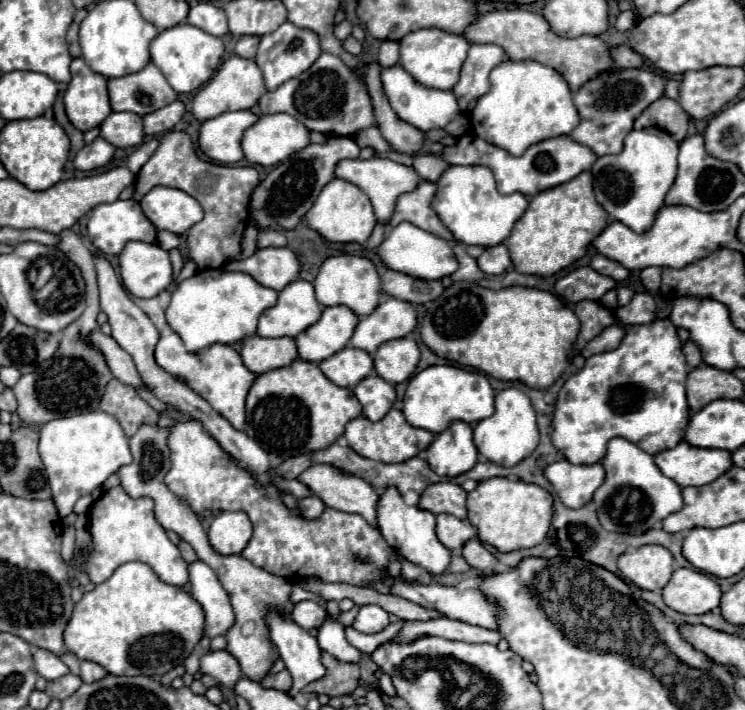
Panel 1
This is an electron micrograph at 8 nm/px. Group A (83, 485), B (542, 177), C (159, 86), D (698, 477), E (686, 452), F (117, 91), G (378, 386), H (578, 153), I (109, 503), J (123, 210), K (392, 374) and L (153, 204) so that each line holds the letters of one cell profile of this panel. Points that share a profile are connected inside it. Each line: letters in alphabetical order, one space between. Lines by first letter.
A
B H
C F
D E
G
I
J
K
L

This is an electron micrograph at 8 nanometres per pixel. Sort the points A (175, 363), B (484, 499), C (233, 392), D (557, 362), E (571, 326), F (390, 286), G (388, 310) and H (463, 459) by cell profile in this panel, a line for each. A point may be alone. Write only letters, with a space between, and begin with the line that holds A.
A C
B
D E
F
G
H

